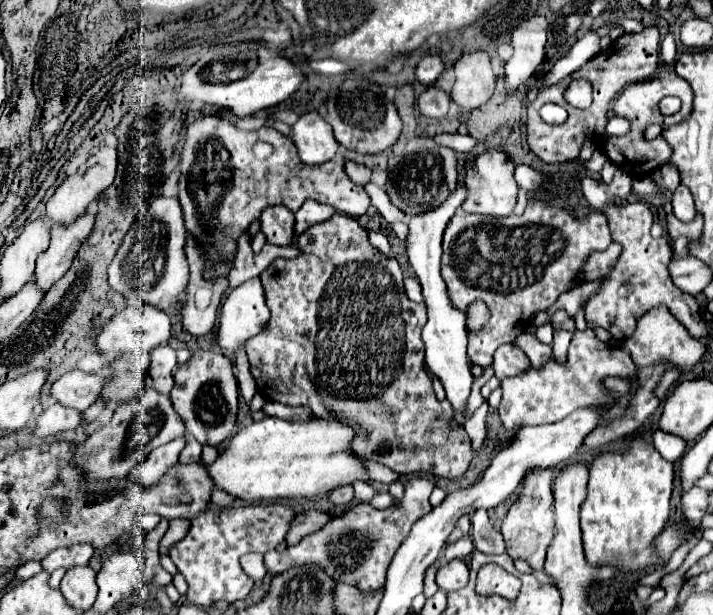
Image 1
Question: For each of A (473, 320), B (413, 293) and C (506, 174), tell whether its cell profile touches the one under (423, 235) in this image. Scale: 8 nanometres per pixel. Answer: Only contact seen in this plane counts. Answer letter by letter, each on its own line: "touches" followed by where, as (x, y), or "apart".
A: touches (465, 320)
B: touches (420, 288)
C: touches (466, 194)

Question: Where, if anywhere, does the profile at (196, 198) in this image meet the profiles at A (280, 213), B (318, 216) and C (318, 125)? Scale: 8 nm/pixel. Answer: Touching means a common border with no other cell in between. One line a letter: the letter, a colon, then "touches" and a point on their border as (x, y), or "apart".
A: touches (277, 203)
B: touches (317, 201)
C: touches (303, 161)

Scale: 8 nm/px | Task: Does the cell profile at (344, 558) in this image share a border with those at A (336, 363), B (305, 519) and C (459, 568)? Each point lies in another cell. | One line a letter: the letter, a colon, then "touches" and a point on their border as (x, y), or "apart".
A: touches (424, 474)
B: touches (313, 532)
C: apart

